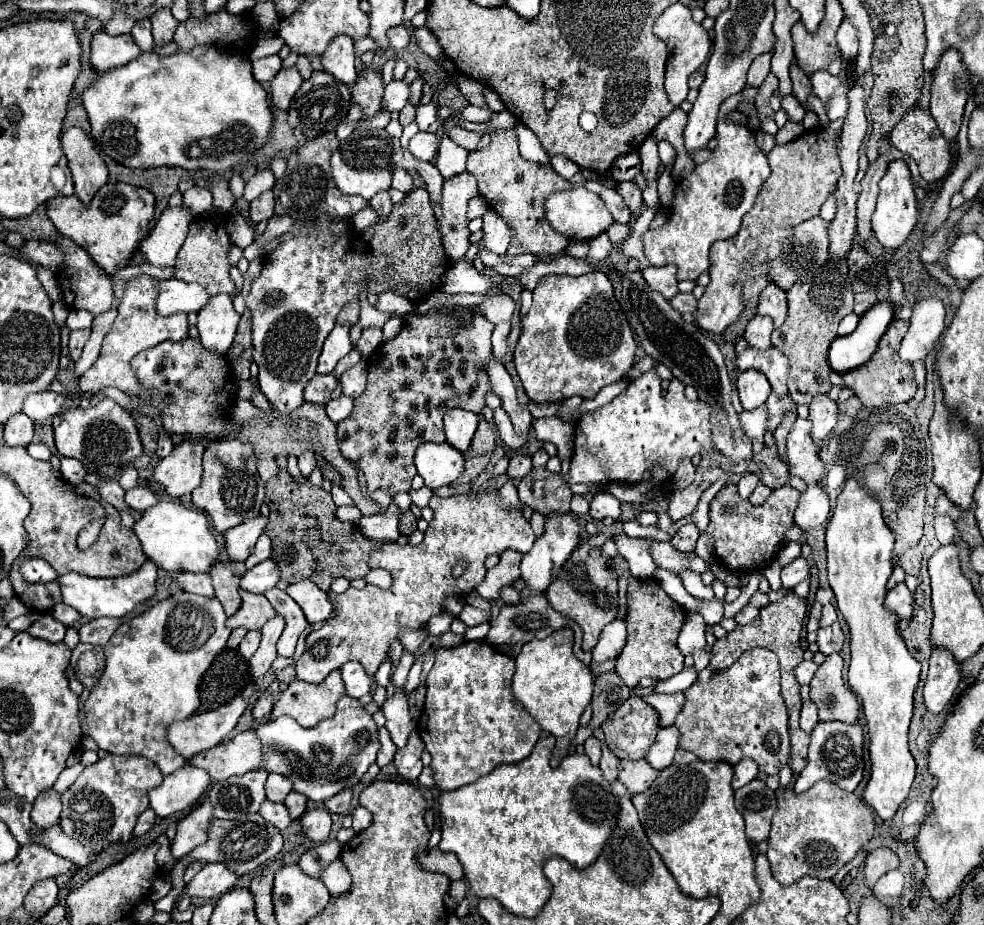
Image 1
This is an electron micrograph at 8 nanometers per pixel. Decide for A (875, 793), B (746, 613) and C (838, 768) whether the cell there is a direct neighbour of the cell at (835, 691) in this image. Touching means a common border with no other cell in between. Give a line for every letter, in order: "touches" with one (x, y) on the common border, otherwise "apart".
A: touches (854, 695)
B: apart
C: touches (838, 721)

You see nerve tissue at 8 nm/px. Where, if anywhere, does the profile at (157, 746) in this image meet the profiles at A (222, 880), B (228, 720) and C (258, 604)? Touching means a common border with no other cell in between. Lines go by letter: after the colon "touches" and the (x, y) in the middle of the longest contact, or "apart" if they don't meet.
A: apart
B: touches (168, 741)
C: touches (226, 624)

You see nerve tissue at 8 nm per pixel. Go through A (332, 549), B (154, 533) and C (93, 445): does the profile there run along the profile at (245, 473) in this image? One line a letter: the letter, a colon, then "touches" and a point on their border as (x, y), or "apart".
A: touches (263, 492)
B: touches (204, 513)
C: apart

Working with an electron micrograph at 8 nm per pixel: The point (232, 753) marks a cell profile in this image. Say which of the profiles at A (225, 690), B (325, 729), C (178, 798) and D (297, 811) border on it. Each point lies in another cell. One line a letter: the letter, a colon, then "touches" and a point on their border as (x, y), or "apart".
A: apart
B: touches (262, 748)
C: touches (202, 769)
D: apart

